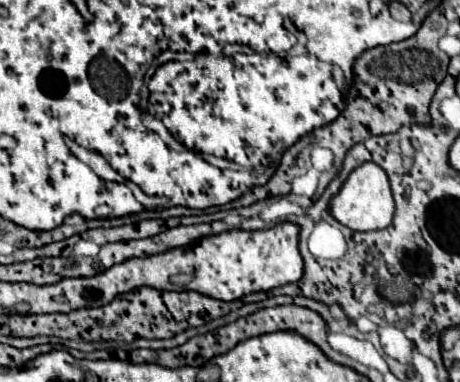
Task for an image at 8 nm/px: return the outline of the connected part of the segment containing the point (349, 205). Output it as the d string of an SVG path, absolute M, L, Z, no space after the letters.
M368 161L368 163L360 165L358 169L354 169L350 173L350 177L346 179L346 183L342 185L340 193L332 199L332 215L342 225L350 227L352 231L386 229L392 223L394 209L396 209L396 203L394 203L394 197L392 197L388 173L372 161Z

